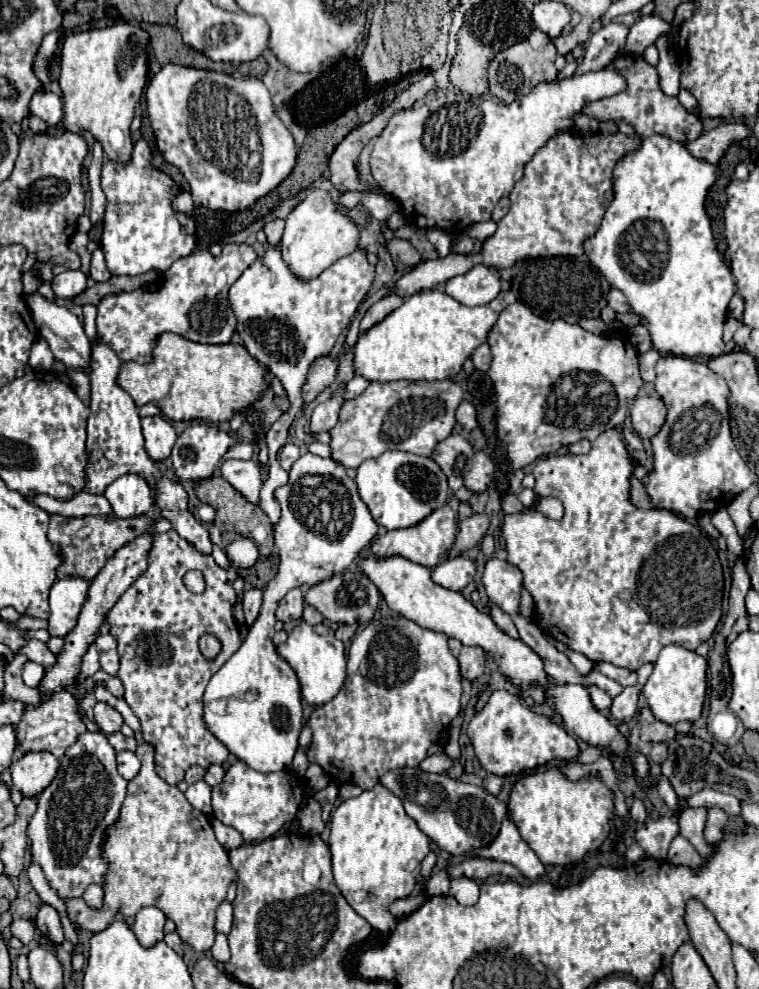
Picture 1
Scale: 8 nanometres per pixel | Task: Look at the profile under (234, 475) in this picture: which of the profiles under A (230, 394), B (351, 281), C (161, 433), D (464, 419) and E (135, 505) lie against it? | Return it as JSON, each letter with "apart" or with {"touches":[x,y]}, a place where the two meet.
{"A":"apart","B":{"touches":[260,488]},"C":"apart","D":"apart","E":"apart"}

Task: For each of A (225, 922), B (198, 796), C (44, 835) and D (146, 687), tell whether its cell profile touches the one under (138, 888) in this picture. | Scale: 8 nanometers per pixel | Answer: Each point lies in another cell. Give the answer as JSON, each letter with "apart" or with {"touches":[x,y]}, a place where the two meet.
{"A":{"touches":[215,914]},"B":{"touches":[195,808]},"C":{"touches":[110,829]},"D":{"touches":[154,765]}}

